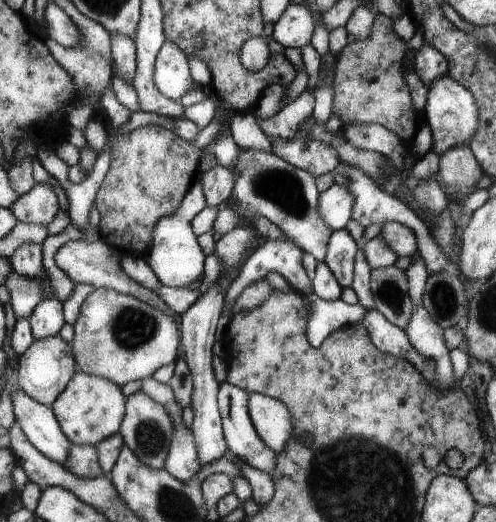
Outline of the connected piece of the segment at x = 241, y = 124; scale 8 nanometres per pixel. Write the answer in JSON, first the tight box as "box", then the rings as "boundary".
{"box":[230,113,272,153],"boundary":[[[252,113],[234,115],[230,121],[230,137],[240,151],[262,151],[272,153],[272,139],[268,139],[254,121]]]}

